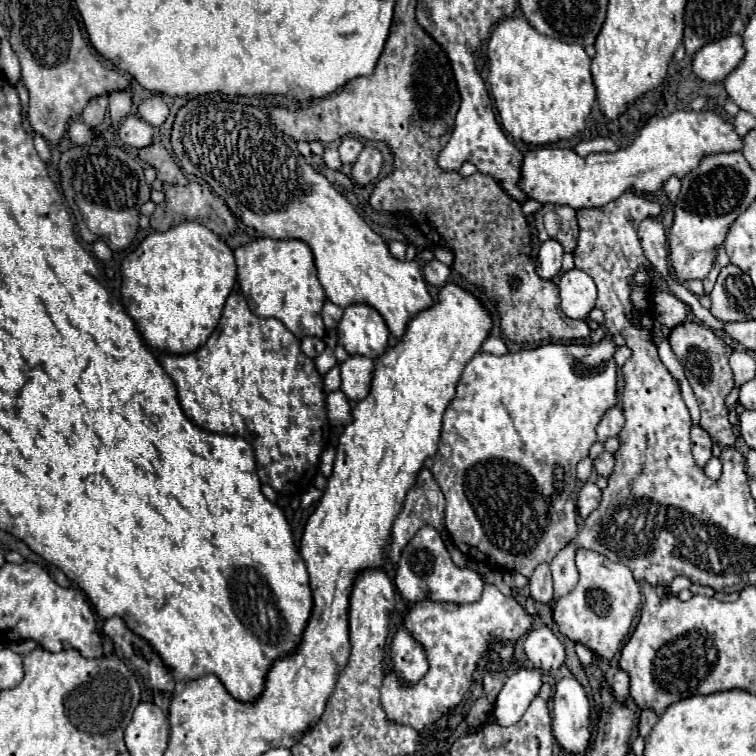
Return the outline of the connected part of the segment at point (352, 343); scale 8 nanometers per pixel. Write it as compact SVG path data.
M350 304L338 324L338 342L348 354L378 358L388 346L390 330L370 304Z

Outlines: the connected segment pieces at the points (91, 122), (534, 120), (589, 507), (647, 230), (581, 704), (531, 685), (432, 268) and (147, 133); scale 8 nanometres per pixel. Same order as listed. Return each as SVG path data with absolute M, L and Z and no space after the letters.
M96 96L96 98L92 98L92 100L86 104L86 108L84 108L84 112L82 112L82 122L84 122L86 126L94 128L94 126L98 126L98 124L104 122L106 110L108 110L108 96Z
M516 16L516 18L502 20L494 28L488 42L488 62L490 62L488 84L500 114L500 124L514 140L522 140L526 144L538 146L538 144L568 140L584 130L586 118L596 98L596 88L590 76L590 58L582 46L566 44L556 38L544 36L536 32L526 18Z
M588 480L578 494L578 508L576 508L578 516L586 518L592 510L598 508L598 502L600 502L600 488Z
M646 218L638 226L638 238L644 254L660 276L668 276L668 242L666 230L658 218Z
M576 678L556 682L552 698L552 732L568 752L584 752L590 740L590 706L584 688Z
M520 668L518 672L514 672L506 680L494 706L494 716L498 724L508 726L520 720L532 698L538 694L540 686L542 686L542 672L538 668Z
M430 260L424 264L422 268L424 272L424 280L432 286L442 286L446 280L448 280L448 274L450 274L450 268L446 264L442 264L440 260Z
M128 116L124 122L120 122L118 136L124 144L134 146L134 148L142 148L142 146L148 146L152 142L154 130L148 122L144 122L136 116Z

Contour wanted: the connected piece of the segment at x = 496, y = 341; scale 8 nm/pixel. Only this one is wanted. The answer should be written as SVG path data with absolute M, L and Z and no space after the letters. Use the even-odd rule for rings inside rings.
M488 338L484 342L484 352L490 352L490 354L506 354L508 348L506 348L504 340L500 340L500 338Z

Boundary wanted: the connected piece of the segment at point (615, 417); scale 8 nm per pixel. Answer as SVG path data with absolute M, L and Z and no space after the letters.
M618 406L608 408L608 410L604 412L604 416L602 416L602 420L600 420L600 424L598 424L598 428L596 428L596 432L598 432L598 442L606 442L608 438L618 436L618 432L620 432L622 424L624 424L622 410L620 410Z

